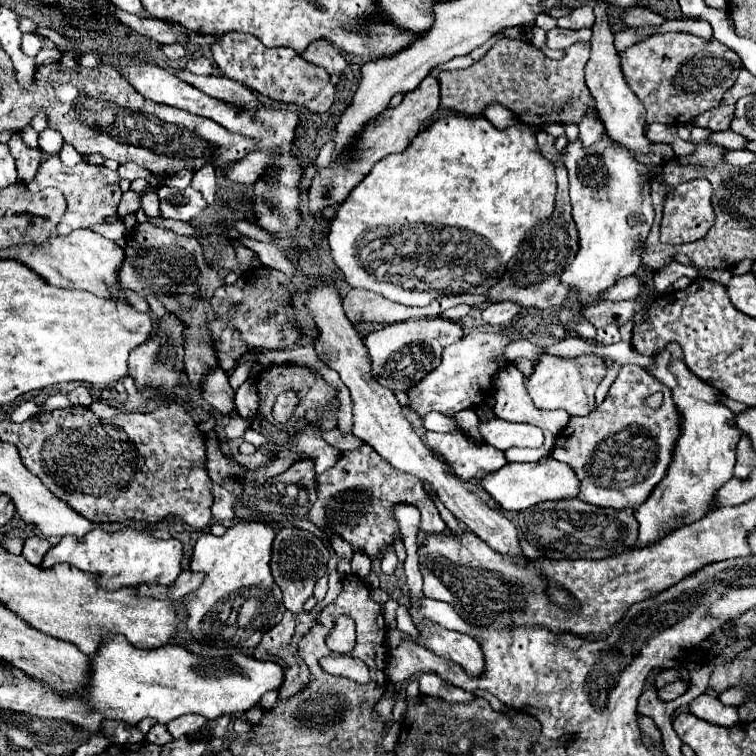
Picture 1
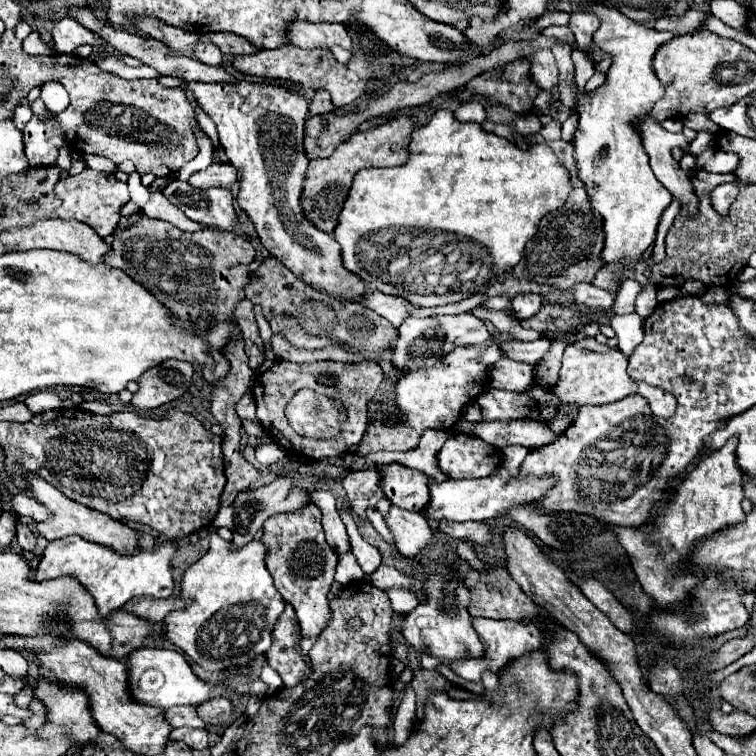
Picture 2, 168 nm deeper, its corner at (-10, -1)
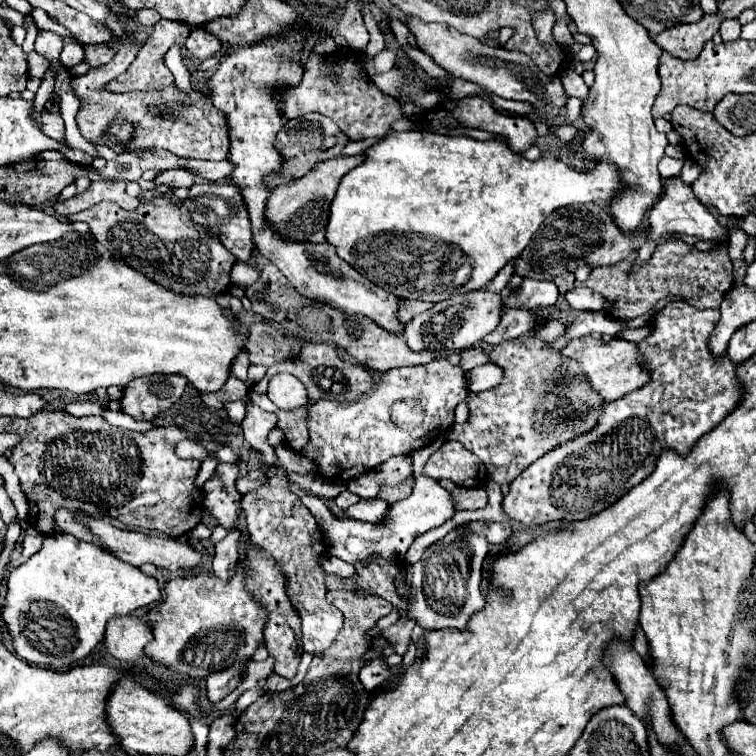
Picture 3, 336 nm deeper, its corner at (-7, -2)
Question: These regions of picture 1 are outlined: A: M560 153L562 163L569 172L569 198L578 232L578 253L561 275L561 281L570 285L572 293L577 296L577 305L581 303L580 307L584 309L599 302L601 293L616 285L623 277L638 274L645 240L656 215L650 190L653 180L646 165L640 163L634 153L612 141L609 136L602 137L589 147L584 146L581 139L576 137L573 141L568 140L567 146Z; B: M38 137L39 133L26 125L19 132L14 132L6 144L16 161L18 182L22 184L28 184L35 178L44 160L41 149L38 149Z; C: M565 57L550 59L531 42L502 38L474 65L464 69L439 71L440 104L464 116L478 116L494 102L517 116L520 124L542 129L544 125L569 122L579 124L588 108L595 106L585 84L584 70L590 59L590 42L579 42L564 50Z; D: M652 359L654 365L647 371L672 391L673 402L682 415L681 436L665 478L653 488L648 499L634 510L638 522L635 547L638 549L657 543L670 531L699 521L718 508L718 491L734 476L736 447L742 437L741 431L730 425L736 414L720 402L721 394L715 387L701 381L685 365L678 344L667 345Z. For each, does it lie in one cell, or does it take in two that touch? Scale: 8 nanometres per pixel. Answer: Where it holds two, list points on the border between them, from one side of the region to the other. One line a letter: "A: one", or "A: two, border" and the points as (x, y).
A: one
B: two, border (19, 132), (21, 138), (29, 146), (37, 148)
C: one
D: one

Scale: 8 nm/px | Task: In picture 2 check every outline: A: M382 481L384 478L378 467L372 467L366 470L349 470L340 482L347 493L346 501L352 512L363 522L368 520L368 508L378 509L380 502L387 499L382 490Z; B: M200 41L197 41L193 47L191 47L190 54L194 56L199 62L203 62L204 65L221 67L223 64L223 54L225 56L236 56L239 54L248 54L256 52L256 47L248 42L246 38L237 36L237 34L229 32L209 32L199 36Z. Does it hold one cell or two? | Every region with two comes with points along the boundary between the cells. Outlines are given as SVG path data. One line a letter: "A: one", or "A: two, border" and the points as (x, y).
A: one
B: two, border (200, 41), (212, 43), (222, 54)

